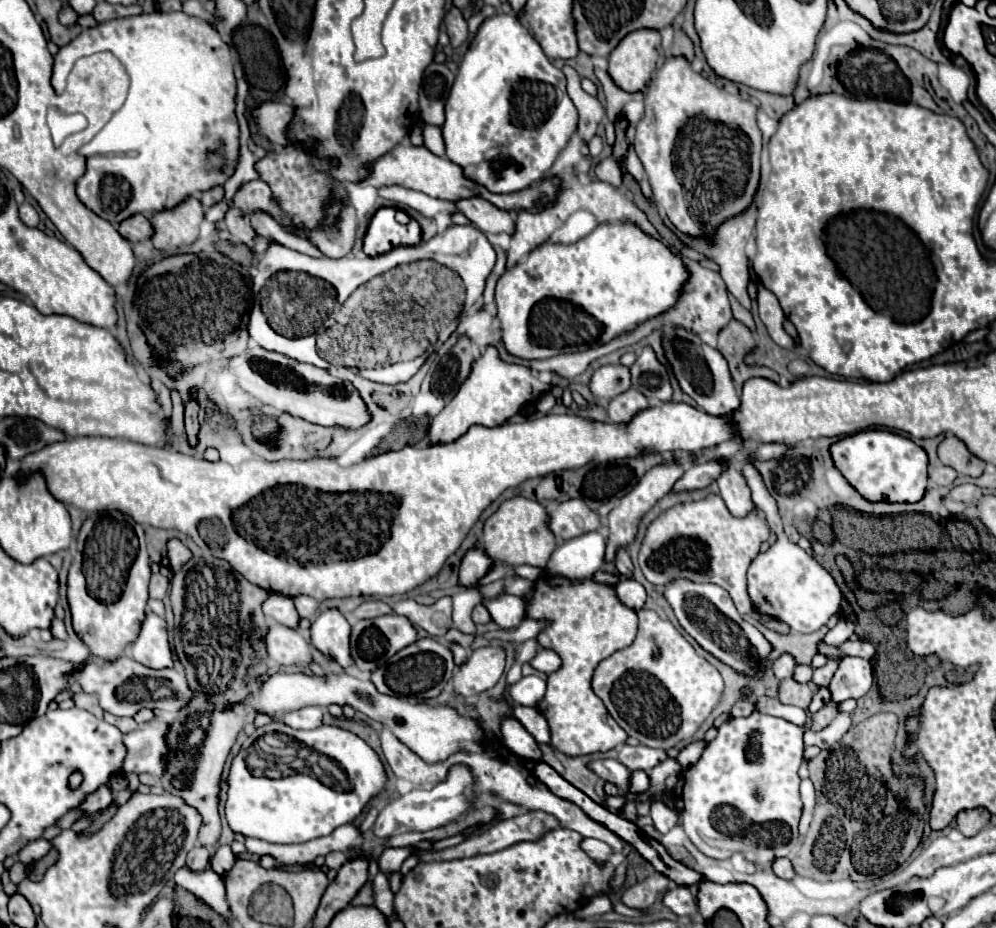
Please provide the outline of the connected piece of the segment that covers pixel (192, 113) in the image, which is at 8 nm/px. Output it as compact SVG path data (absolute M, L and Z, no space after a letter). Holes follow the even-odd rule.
M153 11L153 13L103 21L97 27L83 29L73 41L63 45L59 53L53 57L53 89L55 91L65 89L65 79L75 59L97 51L113 51L113 55L123 63L123 67L127 67L127 75L131 79L131 91L123 107L115 111L115 115L107 121L107 125L87 145L79 149L79 155L83 155L86 159L85 175L75 185L79 201L101 219L119 227L119 223L123 219L129 219L131 215L143 213L151 217L157 211L175 209L181 201L185 201L193 193L203 193L213 189L215 185L223 185L231 177L231 171L237 167L239 121L235 117L237 79L233 75L231 49L221 39L219 31L209 21L185 15L183 11L171 11L171 13ZM195 149L205 149L205 153L201 151L199 161L195 157L197 153ZM105 175L123 177L125 181L131 183L133 195L127 207L123 205L119 207L117 199L109 193L109 189L101 185Z

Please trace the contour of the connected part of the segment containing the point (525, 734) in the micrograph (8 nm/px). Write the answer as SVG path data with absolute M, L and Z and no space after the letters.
M505 715L501 719L501 737L505 747L521 757L521 759L541 759L541 751L537 741L533 739L533 735L513 717L513 715Z

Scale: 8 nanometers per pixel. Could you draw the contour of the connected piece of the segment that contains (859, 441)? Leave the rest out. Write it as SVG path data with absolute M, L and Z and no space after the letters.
M881 429L847 435L829 447L835 467L867 501L915 503L923 497L927 485L927 453L911 439Z

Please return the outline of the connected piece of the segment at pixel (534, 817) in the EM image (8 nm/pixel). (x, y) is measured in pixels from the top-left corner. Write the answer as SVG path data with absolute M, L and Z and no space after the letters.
M525 811L523 815L517 815L513 819L503 819L495 825L491 825L483 835L475 835L471 839L467 839L465 843L457 845L457 847L449 847L443 849L439 853L431 853L431 851L421 851L421 861L441 861L441 859L461 859L461 857L475 857L475 855L483 855L483 853L495 853L501 849L507 849L515 843L521 841L535 841L541 839L547 831L553 831L555 827L559 827L559 821L553 815L547 815L543 811Z

